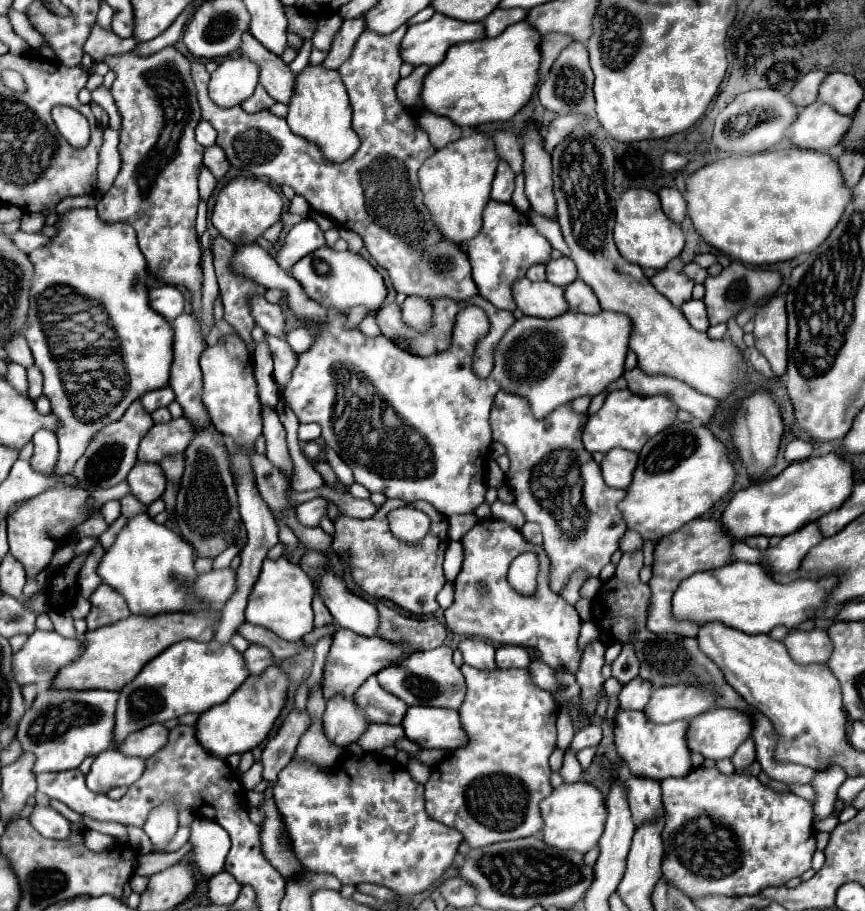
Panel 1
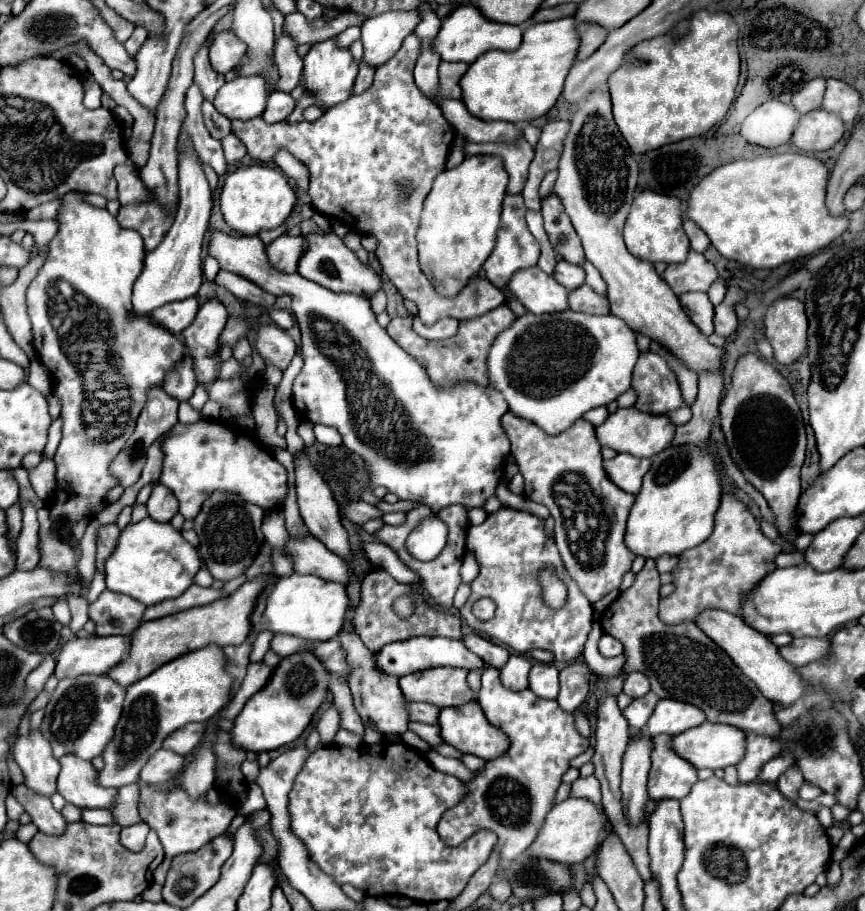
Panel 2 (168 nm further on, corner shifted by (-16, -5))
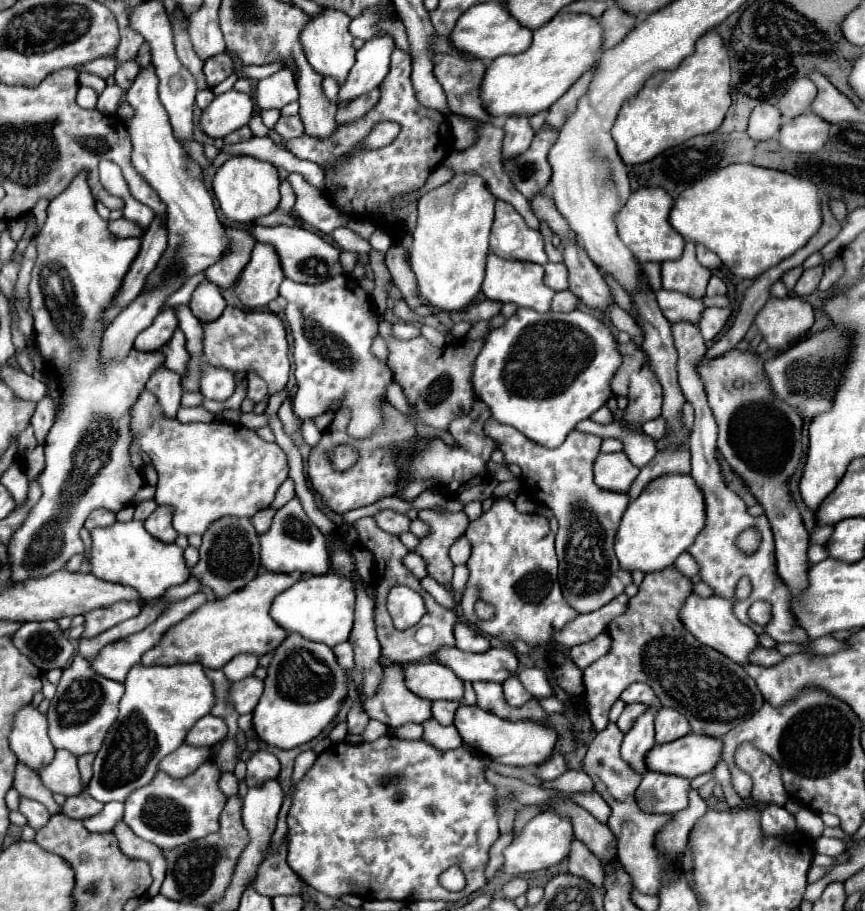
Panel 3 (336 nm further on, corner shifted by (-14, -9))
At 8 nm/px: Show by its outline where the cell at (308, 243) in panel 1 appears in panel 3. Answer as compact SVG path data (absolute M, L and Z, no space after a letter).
M258 243L252 249L250 263L244 267L234 293L248 309L266 307L272 299L278 297L278 287L282 281L284 273L276 249L272 245Z

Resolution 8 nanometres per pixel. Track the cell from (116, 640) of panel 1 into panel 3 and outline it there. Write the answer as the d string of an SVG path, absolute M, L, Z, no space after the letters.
M258 573L248 585L230 593L224 599L208 601L190 613L186 619L170 627L160 643L142 655L142 665L174 665L174 663L200 663L206 669L222 669L232 657L240 653L266 655L274 651L284 639L286 631L270 617L270 605L278 593L294 585L300 573Z

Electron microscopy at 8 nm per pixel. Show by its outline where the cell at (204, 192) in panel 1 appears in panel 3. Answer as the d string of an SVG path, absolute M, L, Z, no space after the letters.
M180 9L176 11L176 17L172 19L172 29L174 29L174 45L176 45L176 53L178 53L178 59L180 63L190 69L190 73L194 73L196 81L198 81L198 91L206 89L206 77L202 73L202 67L204 67L204 61L200 61L192 49L192 43L188 39L188 33L186 33L186 17L180 13Z

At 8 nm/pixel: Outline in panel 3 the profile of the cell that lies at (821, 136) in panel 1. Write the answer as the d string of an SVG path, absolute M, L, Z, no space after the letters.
M804 113L782 125L778 141L788 151L816 153L826 145L828 135L830 123L822 121L816 113Z

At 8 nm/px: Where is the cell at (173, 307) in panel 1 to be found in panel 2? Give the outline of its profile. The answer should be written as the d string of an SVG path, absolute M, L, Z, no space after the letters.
M190 297L190 299L174 301L156 309L150 315L150 319L152 323L158 323L166 331L170 331L172 335L180 335L192 323L192 319L196 317L196 311L198 311L198 301Z

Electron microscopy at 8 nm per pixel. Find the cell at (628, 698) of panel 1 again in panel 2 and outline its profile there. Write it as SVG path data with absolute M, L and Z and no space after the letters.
M650 691L648 695L644 695L644 697L634 699L634 701L622 711L622 715L624 715L626 721L628 721L628 727L630 727L632 731L642 729L642 727L648 723L650 715L652 715L652 711L654 711L654 707L656 707L656 703L658 703L658 697L656 697L652 691Z

